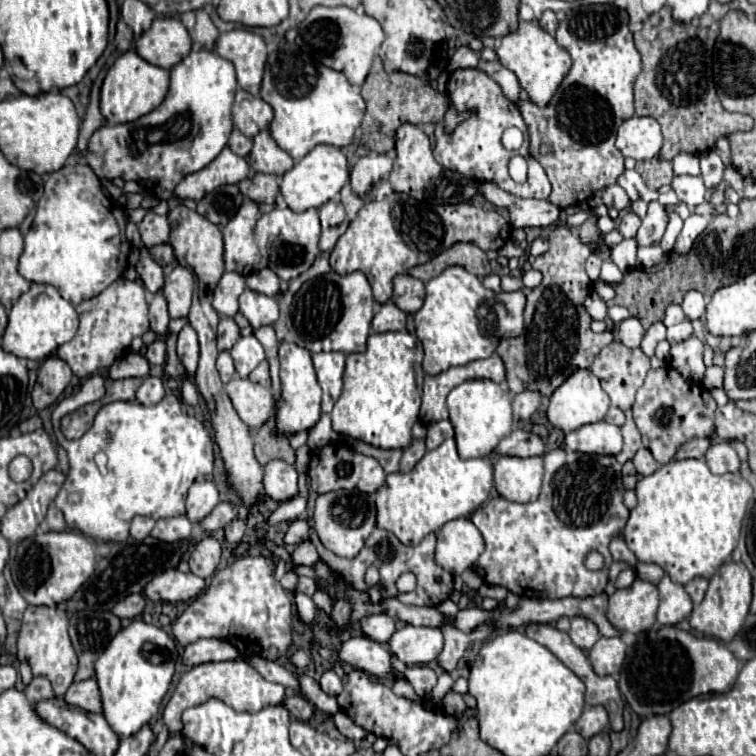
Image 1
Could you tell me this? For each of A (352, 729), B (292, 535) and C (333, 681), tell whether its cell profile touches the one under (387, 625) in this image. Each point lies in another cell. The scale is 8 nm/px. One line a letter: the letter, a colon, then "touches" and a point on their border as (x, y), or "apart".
A: apart
B: apart
C: apart

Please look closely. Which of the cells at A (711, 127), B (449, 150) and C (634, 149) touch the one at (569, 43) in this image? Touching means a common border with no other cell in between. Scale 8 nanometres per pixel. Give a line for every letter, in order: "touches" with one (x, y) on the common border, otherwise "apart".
A: touches (635, 79)
B: touches (526, 127)
C: touches (616, 136)

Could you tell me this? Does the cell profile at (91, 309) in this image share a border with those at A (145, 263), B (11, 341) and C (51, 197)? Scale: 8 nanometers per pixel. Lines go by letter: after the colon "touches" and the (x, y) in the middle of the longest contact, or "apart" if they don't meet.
A: touches (143, 287)
B: touches (65, 342)
C: touches (100, 292)

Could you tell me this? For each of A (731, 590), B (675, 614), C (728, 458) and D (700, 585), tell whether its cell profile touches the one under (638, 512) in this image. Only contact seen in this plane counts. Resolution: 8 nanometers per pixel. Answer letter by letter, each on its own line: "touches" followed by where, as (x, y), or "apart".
A: touches (719, 567)
B: touches (673, 581)
C: touches (714, 472)
D: touches (697, 576)

